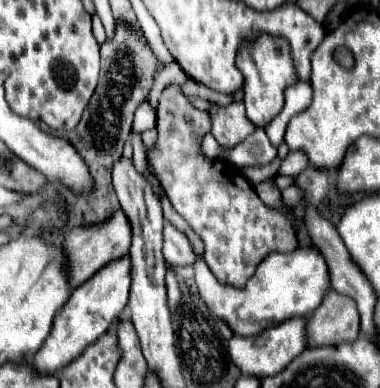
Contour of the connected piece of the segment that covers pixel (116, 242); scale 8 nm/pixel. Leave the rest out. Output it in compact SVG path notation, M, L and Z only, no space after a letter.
M121 209L113 211L111 217L107 217L105 221L101 221L97 225L73 227L63 239L63 249L69 259L71 285L77 287L77 285L85 283L89 277L93 277L107 263L125 257L129 253L129 247L131 247L131 223Z

